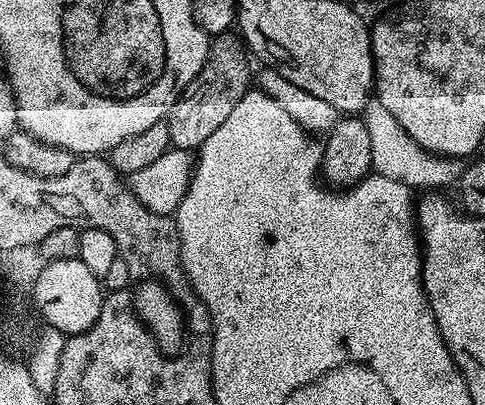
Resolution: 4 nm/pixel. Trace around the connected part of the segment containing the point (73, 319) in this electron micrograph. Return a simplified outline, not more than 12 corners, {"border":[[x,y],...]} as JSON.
{"border":[[76,258],[49,261],[32,303],[69,337],[97,321],[103,284]]}

